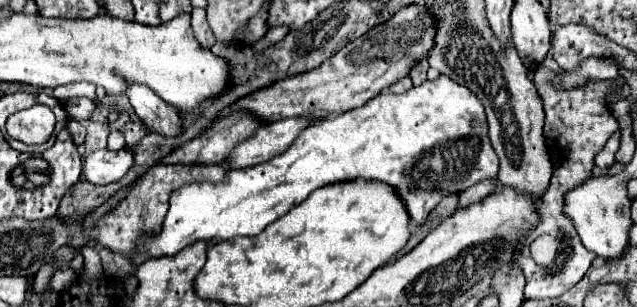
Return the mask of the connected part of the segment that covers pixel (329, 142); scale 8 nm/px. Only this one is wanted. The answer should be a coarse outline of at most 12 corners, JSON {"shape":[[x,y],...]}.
{"shape":[[450,76],[310,126],[172,192],[132,258],[256,236],[310,192],[394,186],[414,226],[498,172]]}

